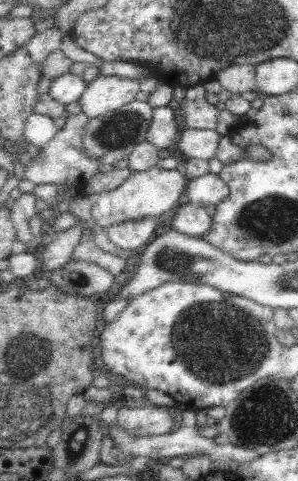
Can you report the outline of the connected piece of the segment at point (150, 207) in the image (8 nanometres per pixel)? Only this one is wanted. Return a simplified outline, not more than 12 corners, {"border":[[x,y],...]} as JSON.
{"border":[[180,168],[132,172],[118,188],[89,195],[104,229],[155,219],[184,200]]}

